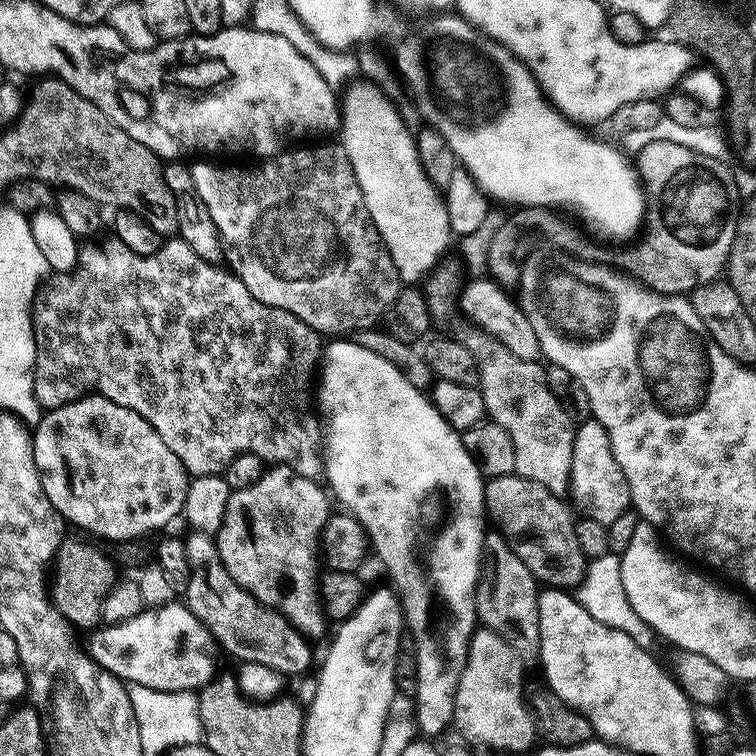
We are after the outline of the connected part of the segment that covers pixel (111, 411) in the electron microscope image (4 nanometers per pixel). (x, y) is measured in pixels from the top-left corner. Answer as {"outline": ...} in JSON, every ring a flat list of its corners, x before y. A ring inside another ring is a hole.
{"outline":[[85,394,60,408,47,409,32,432,32,449,42,490,69,525,77,524,96,536,123,542,147,537,147,532,166,527,184,511,190,477,178,454,162,442,158,430,142,414,134,414,134,410,118,406,105,396]]}

